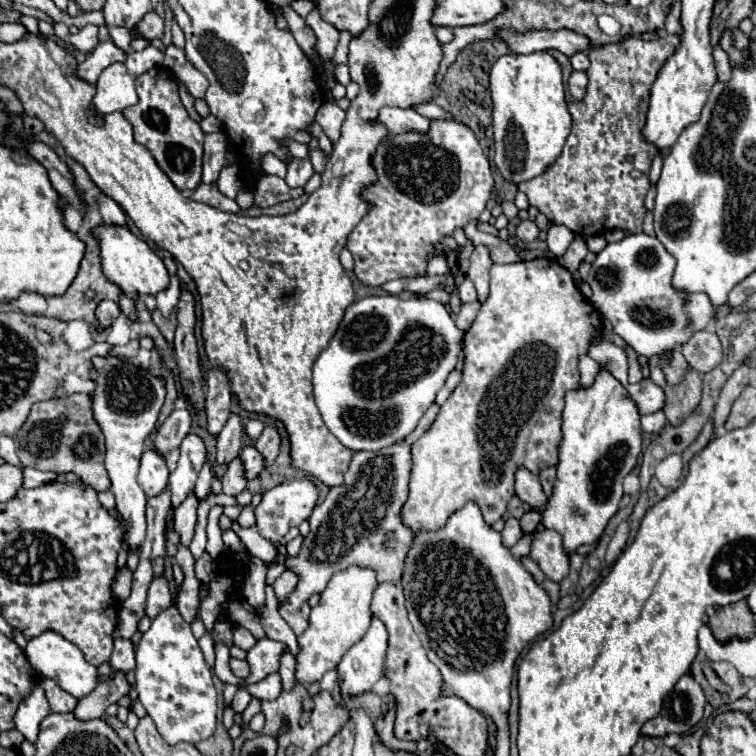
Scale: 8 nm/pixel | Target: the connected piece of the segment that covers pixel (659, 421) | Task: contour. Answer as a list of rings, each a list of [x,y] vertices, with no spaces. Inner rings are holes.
[[[655,412],[651,416],[641,416],[641,426],[645,432],[659,432],[667,424],[667,418],[663,412]]]

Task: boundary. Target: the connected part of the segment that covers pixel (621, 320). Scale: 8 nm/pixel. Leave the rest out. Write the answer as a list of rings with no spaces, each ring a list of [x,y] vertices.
[[[641,232],[625,236],[621,242],[607,244],[597,254],[585,280],[593,290],[593,308],[601,312],[601,316],[609,318],[613,332],[645,358],[675,350],[675,346],[685,344],[695,332],[703,330],[707,322],[715,320],[719,312],[733,312],[727,302],[715,308],[703,292],[679,292],[671,284],[673,272],[675,258],[667,252],[667,248],[663,248],[657,236]]]

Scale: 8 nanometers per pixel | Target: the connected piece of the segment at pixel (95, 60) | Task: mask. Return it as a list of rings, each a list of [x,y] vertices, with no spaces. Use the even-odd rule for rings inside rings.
[[[107,40],[107,42],[101,42],[93,52],[87,54],[85,62],[81,62],[77,66],[77,74],[83,80],[95,84],[97,78],[99,78],[99,74],[107,66],[111,66],[113,62],[125,62],[125,60],[127,60],[127,52],[123,52],[119,46],[115,46],[113,40]]]

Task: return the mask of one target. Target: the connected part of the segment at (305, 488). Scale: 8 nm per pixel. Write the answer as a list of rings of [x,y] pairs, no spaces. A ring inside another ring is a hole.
[[[307,476],[273,486],[271,490],[265,492],[263,502],[255,508],[259,532],[261,532],[265,538],[273,540],[273,542],[283,540],[283,536],[287,534],[289,528],[299,526],[303,520],[307,520],[307,518],[311,516],[313,508],[317,506],[317,500],[319,500],[319,486],[317,486],[315,480],[311,480],[311,478],[307,478]]]

